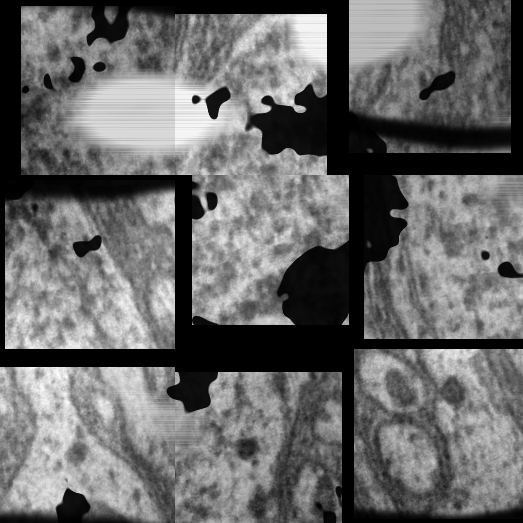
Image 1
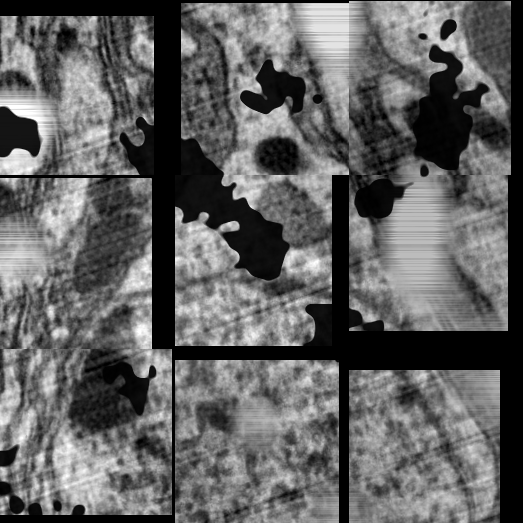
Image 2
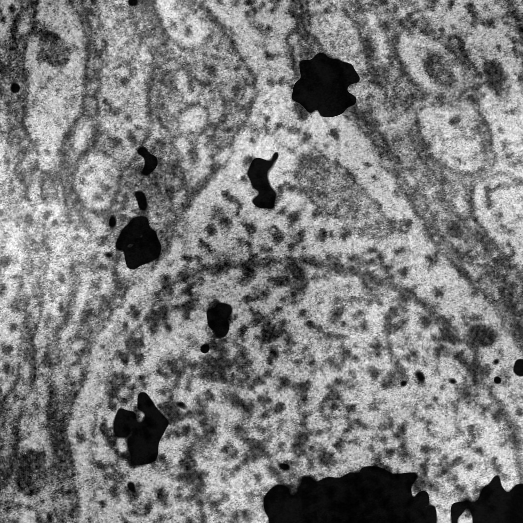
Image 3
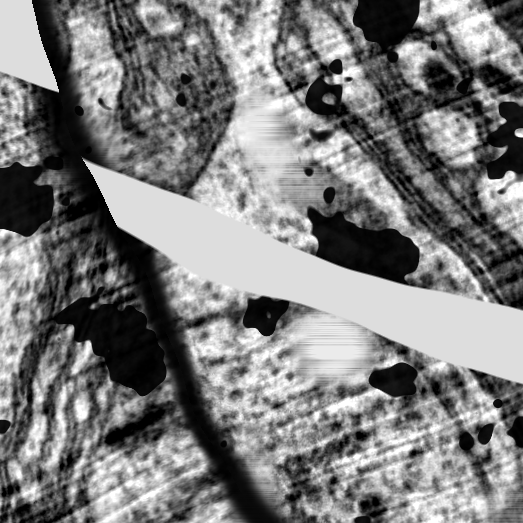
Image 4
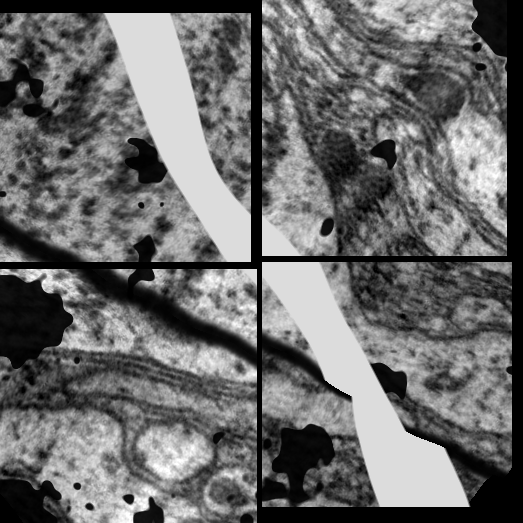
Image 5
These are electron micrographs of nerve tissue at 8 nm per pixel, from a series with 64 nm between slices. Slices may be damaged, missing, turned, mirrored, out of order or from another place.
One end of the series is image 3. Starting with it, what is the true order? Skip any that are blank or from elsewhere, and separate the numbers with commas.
3, 1, 5, 4, 2

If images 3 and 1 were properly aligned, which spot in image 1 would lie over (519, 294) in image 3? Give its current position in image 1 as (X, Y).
(129, 217)

